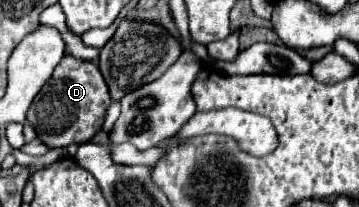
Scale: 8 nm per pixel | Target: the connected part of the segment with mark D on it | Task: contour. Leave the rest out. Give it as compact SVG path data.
M65 56L57 64L53 76L45 82L43 90L35 96L27 114L27 122L35 128L37 138L43 140L49 148L85 144L103 128L109 104L111 96L99 72L99 66L89 60L77 60L73 56Z

